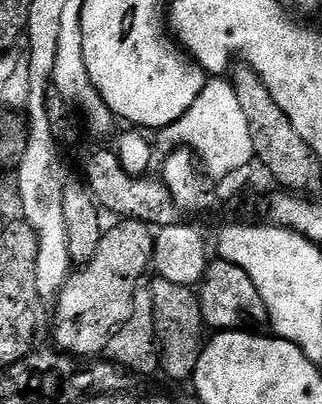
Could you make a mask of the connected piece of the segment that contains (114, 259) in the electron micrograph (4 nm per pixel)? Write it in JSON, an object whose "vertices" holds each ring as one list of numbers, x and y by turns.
{"vertices":[[120,219,115,222,113,229,105,228,101,235,98,251,90,261,69,272,66,283,60,289,60,294,54,299,56,314,51,314,52,337,55,348,61,353,68,353,72,357,100,357,105,347,114,339,114,335,134,311,134,295,138,287,145,280,144,276,150,273,152,265,152,252,156,238,153,230,140,221]]}

